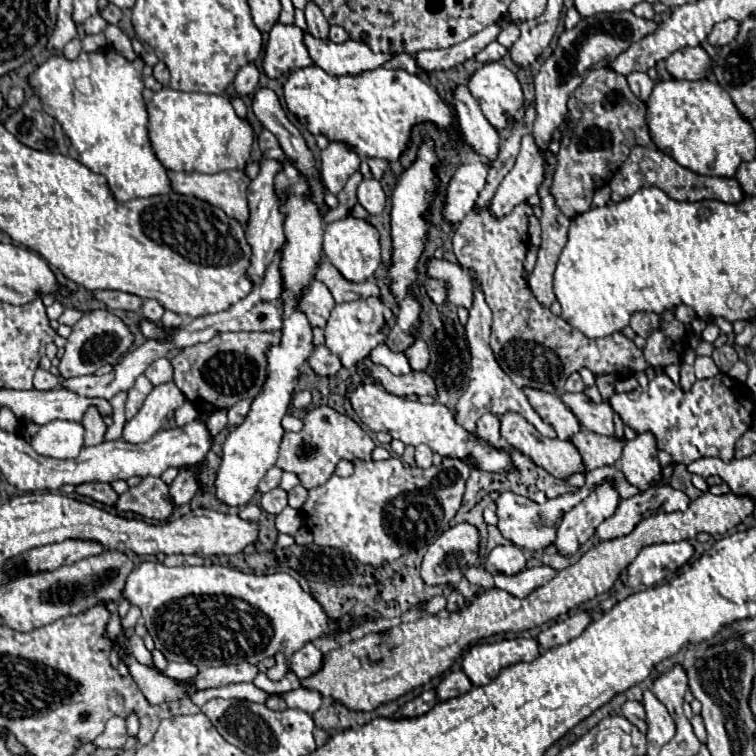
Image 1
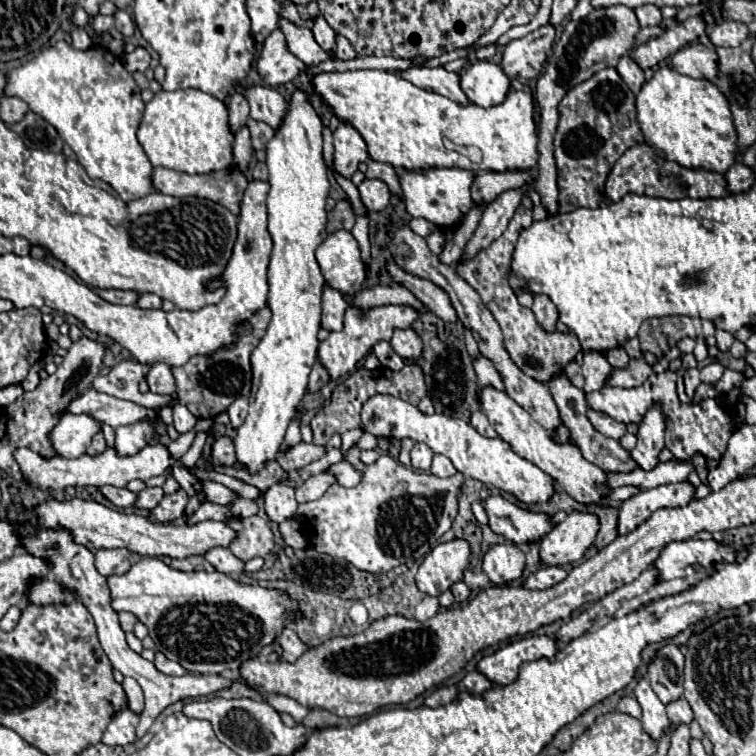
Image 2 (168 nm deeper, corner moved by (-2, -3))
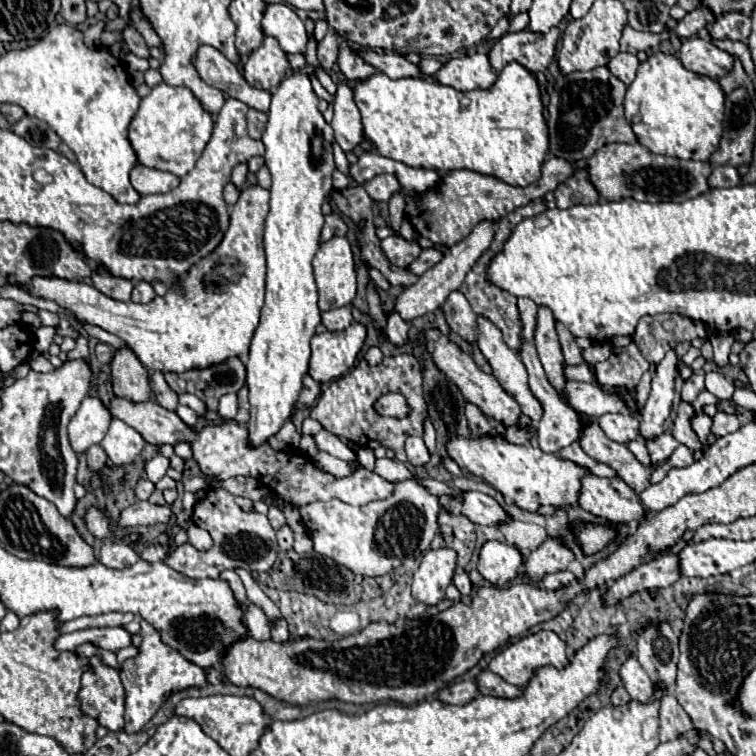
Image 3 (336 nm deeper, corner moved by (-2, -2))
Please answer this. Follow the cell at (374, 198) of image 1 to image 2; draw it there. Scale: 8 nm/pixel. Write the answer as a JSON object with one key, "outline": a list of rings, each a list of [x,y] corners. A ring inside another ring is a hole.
{"outline":[[[364,179],[358,185],[358,191],[360,191],[360,197],[368,211],[382,211],[388,205],[390,191],[388,191],[386,183],[382,183],[378,179]]]}

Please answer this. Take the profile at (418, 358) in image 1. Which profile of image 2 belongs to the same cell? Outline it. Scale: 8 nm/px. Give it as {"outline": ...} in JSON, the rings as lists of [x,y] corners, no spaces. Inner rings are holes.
{"outline":[[[398,329],[390,341],[392,349],[406,361],[416,361],[422,355],[422,339],[418,339],[414,329]]]}

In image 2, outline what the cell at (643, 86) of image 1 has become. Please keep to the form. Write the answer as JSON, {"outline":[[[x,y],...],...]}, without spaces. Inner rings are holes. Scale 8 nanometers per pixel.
{"outline":[[[624,55],[620,59],[620,63],[616,65],[616,71],[624,79],[624,83],[630,87],[630,91],[638,95],[640,89],[642,89],[642,85],[644,85],[644,71],[636,63],[630,63],[628,55]]]}

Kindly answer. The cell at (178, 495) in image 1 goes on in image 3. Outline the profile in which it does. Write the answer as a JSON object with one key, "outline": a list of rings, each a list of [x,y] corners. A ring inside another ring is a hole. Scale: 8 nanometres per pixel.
{"outline":[[[136,502],[128,508],[124,508],[118,516],[118,526],[130,528],[130,526],[148,526],[158,522],[168,522],[170,518],[170,506],[154,506],[150,502]]]}

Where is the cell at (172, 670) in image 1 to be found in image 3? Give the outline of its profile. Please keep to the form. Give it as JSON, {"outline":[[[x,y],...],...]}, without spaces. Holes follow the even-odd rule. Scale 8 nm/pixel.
{"outline":[[[140,620],[140,636],[142,636],[142,644],[138,648],[140,652],[120,666],[120,678],[122,678],[124,690],[126,690],[124,732],[130,732],[130,734],[142,730],[142,726],[160,708],[158,702],[164,704],[172,694],[176,694],[180,690],[202,688],[206,684],[206,668],[200,668],[194,662],[188,662],[178,650],[164,644],[160,640],[160,632],[152,624],[148,624],[146,620]]]}

